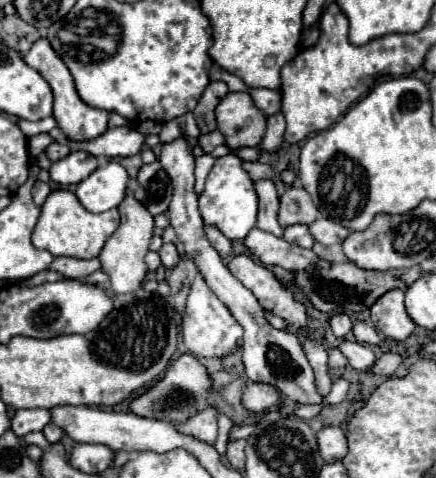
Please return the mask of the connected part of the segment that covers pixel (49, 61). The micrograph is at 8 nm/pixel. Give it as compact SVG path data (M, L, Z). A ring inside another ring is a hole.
M39 38L39 40L31 46L31 50L23 56L23 60L25 60L33 70L37 70L37 72L47 80L47 84L51 86L53 96L55 96L53 116L55 116L59 128L63 130L63 134L65 134L67 138L71 138L71 140L91 140L91 138L97 138L99 134L103 134L103 132L107 130L107 110L93 108L93 106L85 104L85 102L79 98L69 68L67 68L65 62L57 56L57 52L51 48L51 44L49 44L47 38Z

